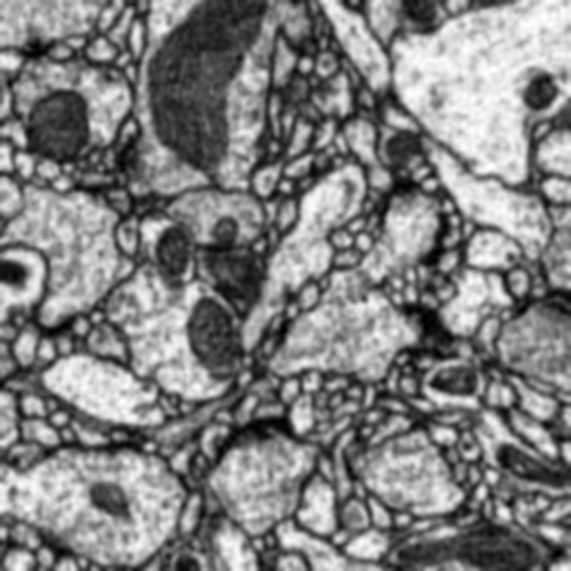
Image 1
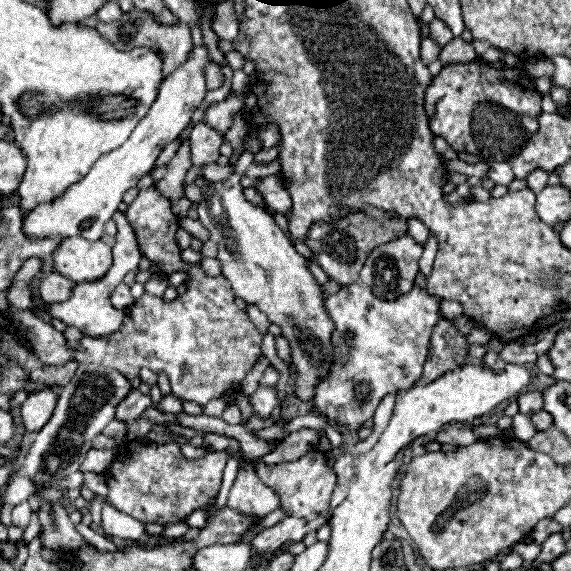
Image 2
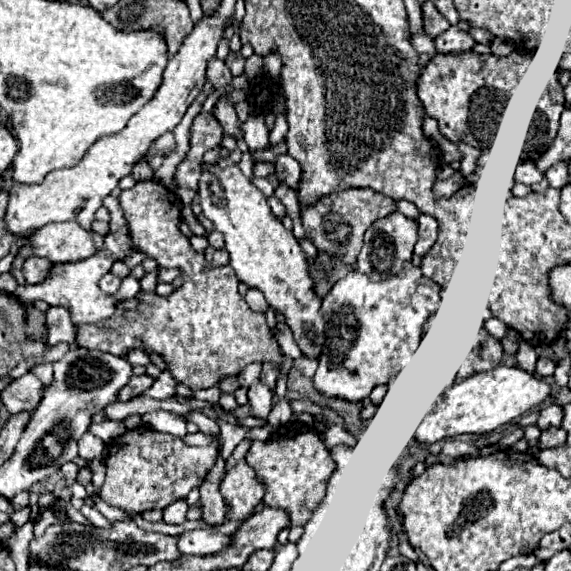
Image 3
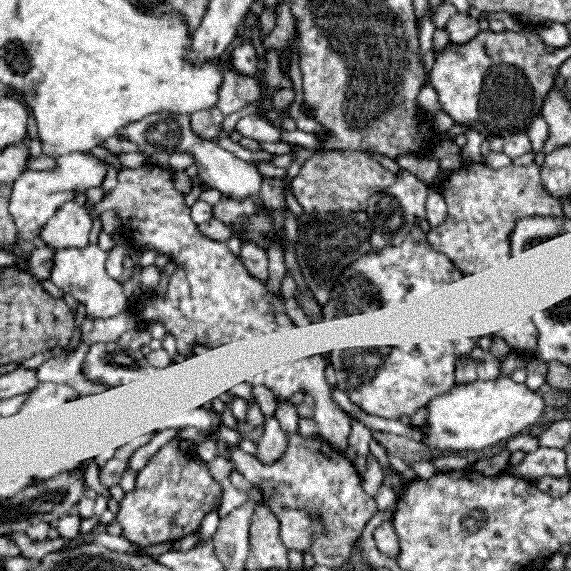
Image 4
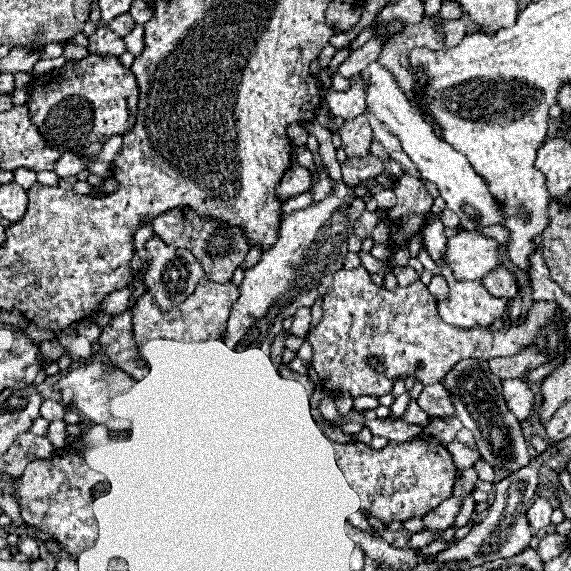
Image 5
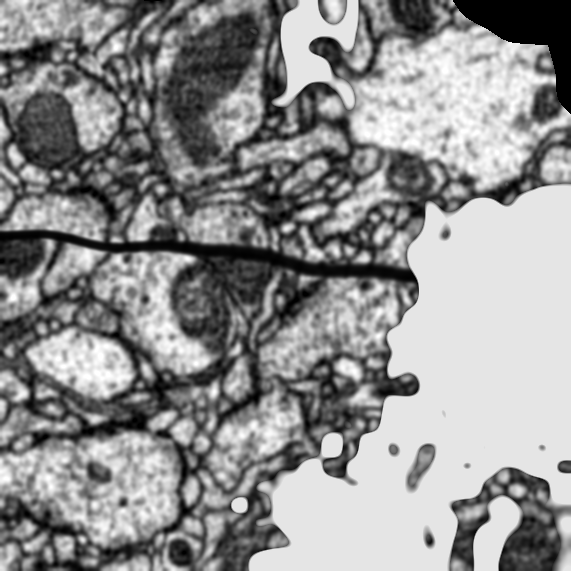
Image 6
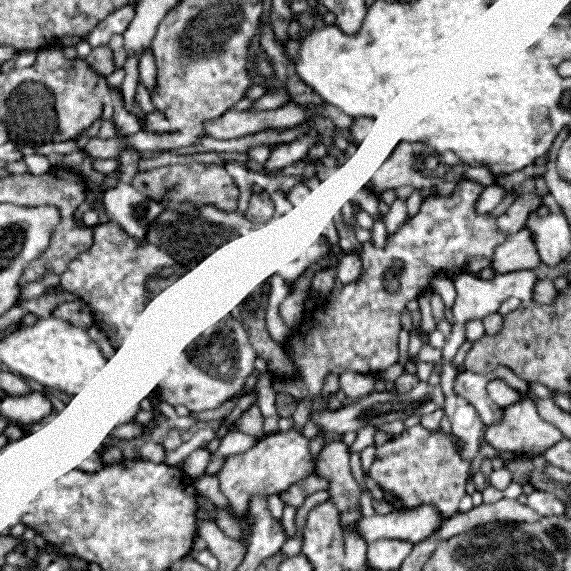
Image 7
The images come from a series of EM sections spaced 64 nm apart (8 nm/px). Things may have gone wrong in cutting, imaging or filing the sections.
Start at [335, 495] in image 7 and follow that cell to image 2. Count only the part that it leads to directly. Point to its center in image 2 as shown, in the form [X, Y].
[263, 401]

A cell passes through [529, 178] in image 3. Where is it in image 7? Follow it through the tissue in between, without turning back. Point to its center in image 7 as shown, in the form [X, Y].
[9, 152]

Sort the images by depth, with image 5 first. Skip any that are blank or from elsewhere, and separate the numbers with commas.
5, 2, 3, 1, 4, 6, 7

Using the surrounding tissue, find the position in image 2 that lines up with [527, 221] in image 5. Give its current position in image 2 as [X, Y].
[34, 227]

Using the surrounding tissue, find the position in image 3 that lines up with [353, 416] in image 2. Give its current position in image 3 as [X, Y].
[346, 403]

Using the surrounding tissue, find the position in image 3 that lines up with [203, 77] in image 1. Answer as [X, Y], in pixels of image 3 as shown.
[347, 68]

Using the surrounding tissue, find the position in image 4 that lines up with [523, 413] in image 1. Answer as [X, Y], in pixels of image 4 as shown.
[39, 389]

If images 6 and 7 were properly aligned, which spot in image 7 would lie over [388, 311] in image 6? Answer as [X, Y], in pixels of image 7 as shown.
[388, 329]

